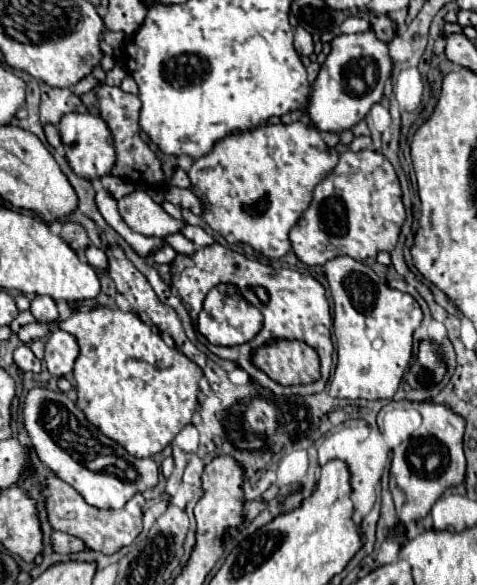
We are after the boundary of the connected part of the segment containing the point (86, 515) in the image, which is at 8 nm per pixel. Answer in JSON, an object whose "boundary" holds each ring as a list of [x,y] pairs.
{"boundary":[[[52,476],[46,480],[44,494],[48,498],[46,506],[48,506],[48,518],[52,528],[84,540],[84,544],[90,550],[98,550],[110,556],[118,552],[122,546],[130,546],[136,540],[136,536],[142,532],[142,504],[146,500],[140,492],[132,500],[128,500],[128,504],[120,510],[100,510],[96,506],[90,506],[70,484]]]}

